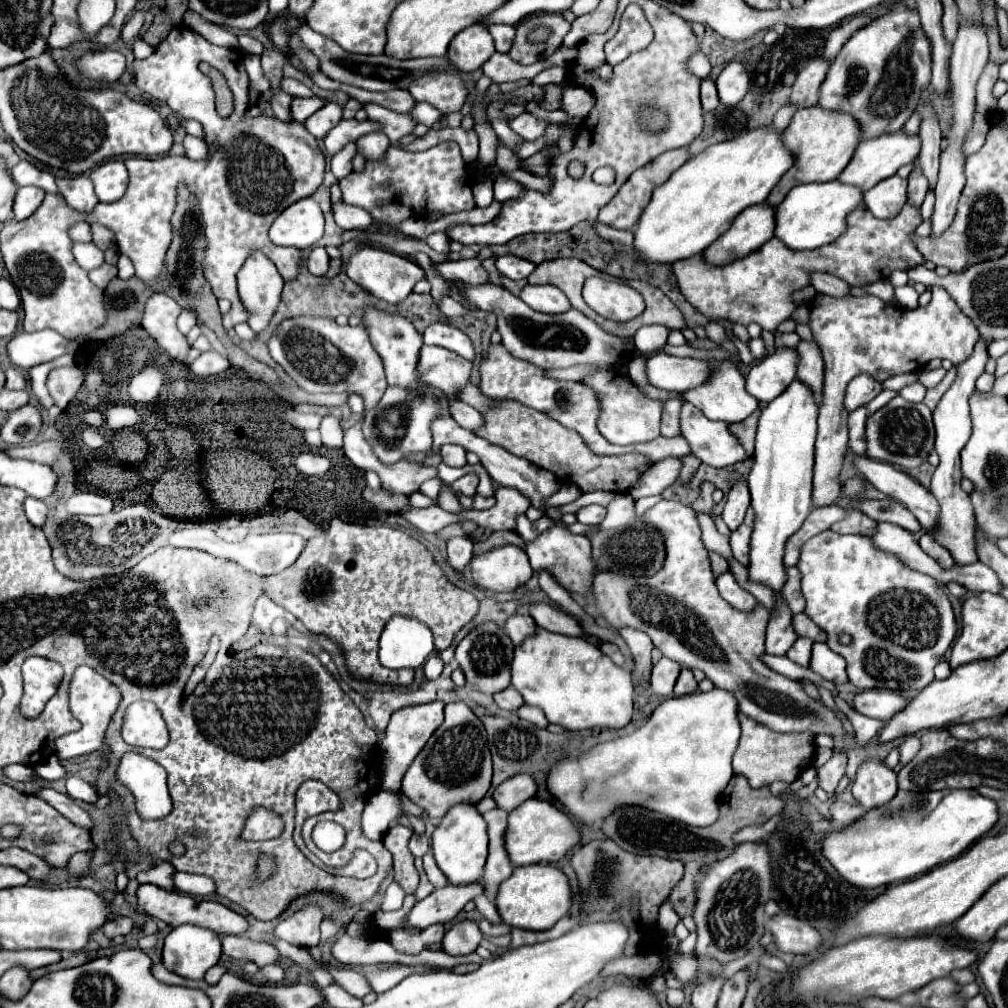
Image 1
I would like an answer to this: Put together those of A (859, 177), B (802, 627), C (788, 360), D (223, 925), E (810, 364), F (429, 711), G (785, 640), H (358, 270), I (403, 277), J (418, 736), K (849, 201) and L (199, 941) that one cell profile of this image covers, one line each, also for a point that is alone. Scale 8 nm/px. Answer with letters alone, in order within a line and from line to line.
A
B
C
D
E
F J
G
H I
K
L

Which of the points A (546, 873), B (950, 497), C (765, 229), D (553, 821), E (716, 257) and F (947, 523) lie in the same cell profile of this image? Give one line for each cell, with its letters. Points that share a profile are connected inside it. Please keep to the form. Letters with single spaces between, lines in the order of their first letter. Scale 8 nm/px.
A
B F
C E
D

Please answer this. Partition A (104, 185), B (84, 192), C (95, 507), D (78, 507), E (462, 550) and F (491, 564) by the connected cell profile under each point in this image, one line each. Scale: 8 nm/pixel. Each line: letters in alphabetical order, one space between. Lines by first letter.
A
B
C D
E
F

